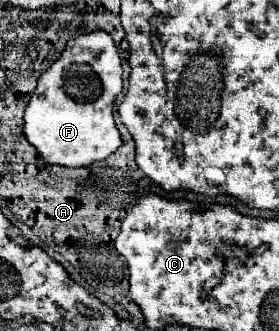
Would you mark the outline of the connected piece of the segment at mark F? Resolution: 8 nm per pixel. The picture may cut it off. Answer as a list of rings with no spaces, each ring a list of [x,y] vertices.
[[[92,31],[68,41],[60,59],[38,79],[38,87],[26,105],[24,135],[36,149],[38,157],[50,165],[64,167],[90,167],[94,161],[110,157],[120,145],[120,133],[116,129],[112,107],[122,91],[122,59],[106,31]]]

